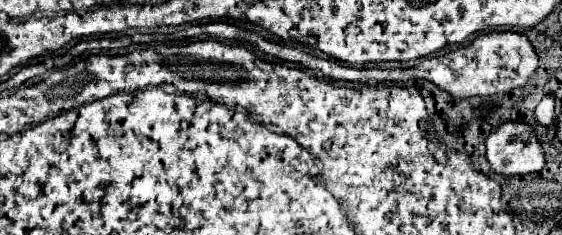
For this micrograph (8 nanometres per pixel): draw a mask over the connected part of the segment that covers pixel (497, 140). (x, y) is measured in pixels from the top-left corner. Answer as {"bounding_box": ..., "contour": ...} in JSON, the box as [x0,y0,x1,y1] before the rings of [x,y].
{"bounding_box":[486,121,544,175],"contour":[[[510,121],[486,137],[486,159],[500,175],[526,175],[544,167],[544,151],[526,123]]]}

